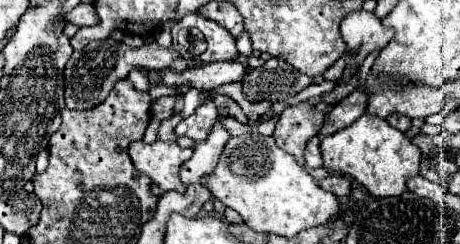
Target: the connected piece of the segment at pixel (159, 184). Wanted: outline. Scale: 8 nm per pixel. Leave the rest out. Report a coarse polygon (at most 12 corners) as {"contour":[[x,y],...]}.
{"contour":[[133,142],[135,168],[153,180],[153,194],[185,192],[179,168],[193,154],[177,142]]}

